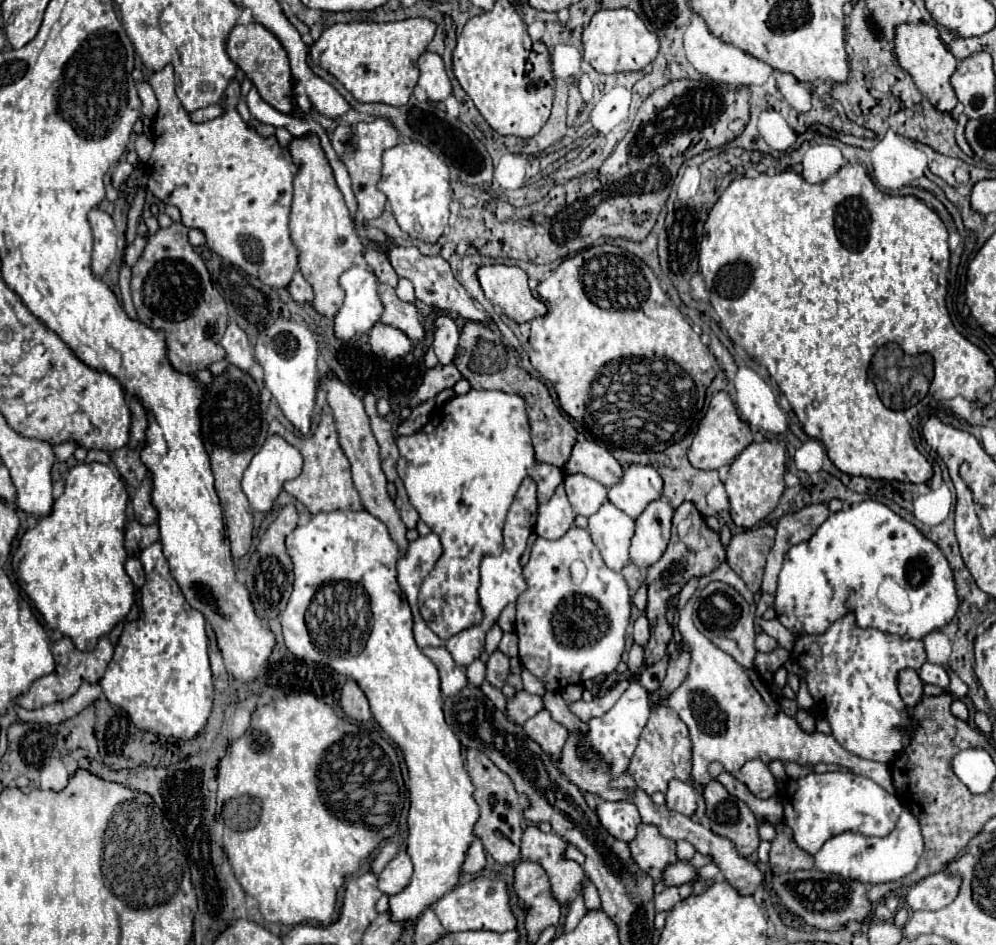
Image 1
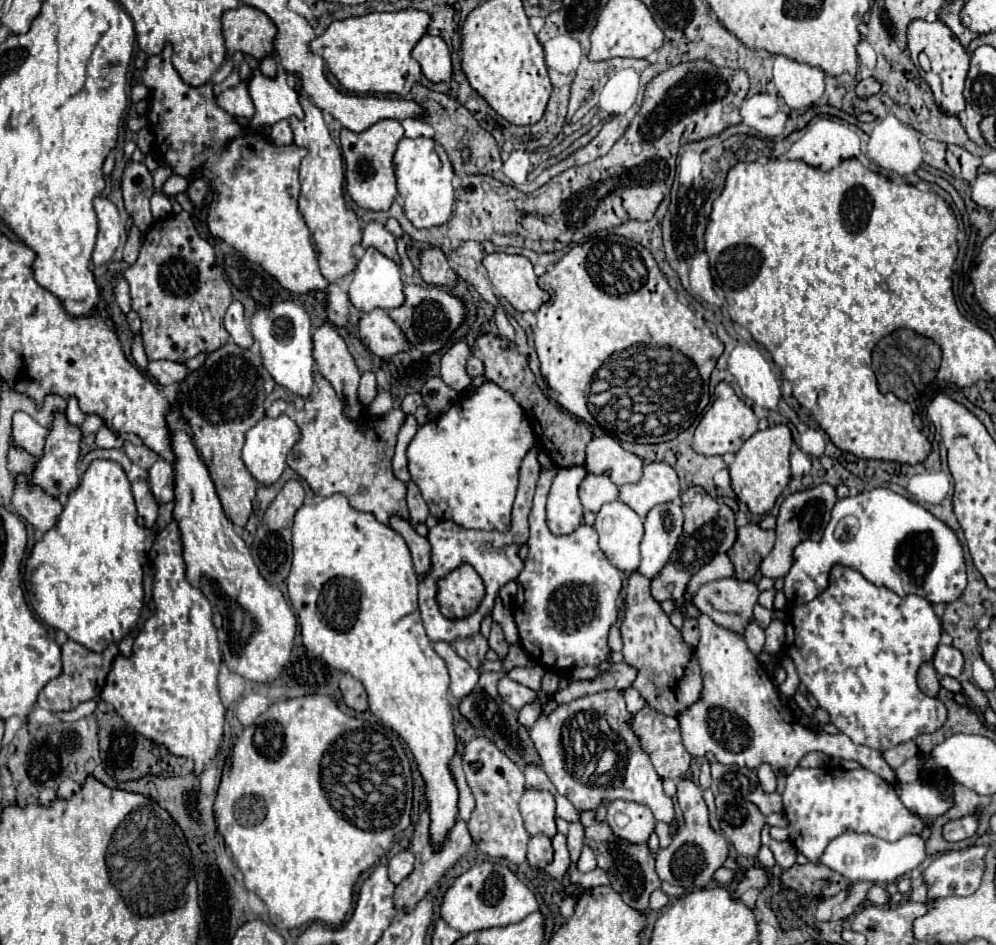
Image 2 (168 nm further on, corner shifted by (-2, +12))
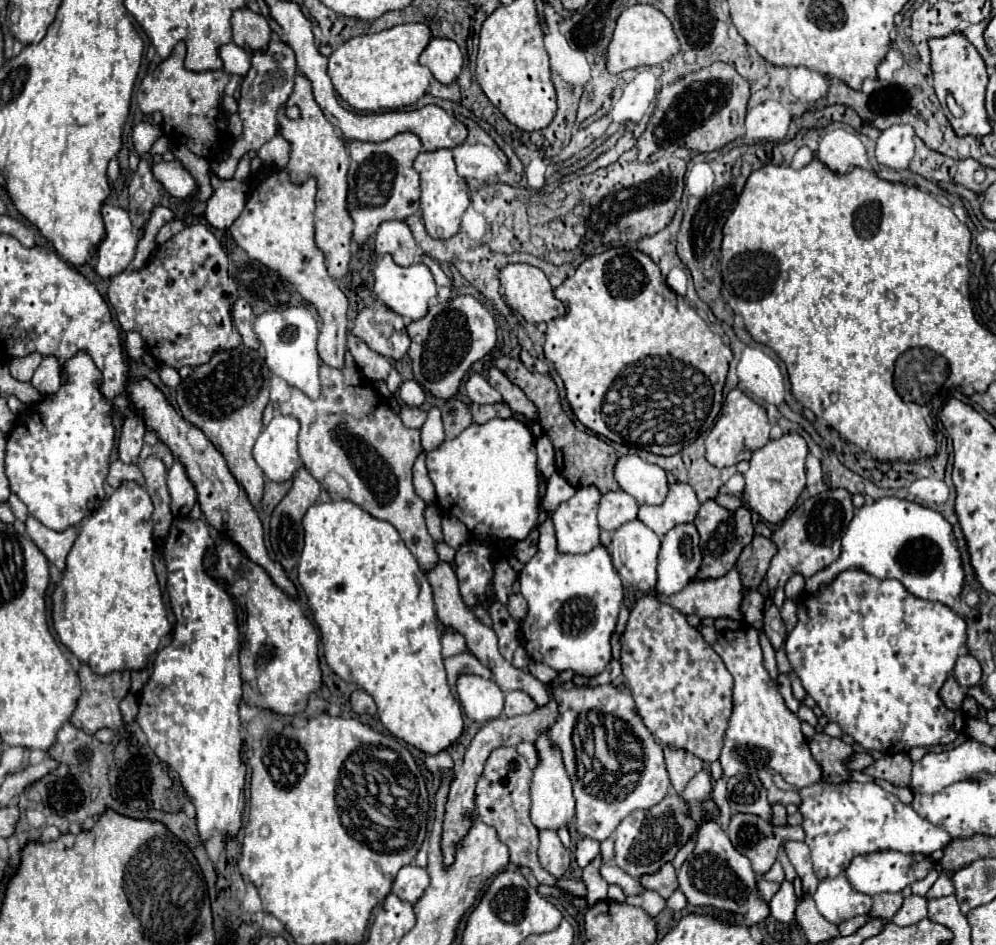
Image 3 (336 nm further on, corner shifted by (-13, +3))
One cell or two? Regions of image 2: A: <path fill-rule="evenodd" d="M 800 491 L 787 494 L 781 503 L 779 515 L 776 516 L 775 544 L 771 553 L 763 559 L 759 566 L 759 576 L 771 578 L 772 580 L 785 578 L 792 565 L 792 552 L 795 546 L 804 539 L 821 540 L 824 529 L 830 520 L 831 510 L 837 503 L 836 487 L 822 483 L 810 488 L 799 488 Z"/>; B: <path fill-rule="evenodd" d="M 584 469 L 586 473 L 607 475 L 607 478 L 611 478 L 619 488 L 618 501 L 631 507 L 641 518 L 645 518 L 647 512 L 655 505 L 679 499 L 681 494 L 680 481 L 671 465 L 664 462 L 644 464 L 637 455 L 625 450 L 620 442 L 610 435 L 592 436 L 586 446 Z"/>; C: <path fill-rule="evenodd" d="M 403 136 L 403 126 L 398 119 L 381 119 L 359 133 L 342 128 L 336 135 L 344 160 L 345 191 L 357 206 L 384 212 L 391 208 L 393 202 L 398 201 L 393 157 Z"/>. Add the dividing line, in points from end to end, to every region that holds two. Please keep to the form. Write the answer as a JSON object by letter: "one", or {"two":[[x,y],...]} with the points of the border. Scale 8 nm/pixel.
{"A":"one","B":{"two":[[643,463],[641,474],[637,480],[618,486]]},"C":"one"}

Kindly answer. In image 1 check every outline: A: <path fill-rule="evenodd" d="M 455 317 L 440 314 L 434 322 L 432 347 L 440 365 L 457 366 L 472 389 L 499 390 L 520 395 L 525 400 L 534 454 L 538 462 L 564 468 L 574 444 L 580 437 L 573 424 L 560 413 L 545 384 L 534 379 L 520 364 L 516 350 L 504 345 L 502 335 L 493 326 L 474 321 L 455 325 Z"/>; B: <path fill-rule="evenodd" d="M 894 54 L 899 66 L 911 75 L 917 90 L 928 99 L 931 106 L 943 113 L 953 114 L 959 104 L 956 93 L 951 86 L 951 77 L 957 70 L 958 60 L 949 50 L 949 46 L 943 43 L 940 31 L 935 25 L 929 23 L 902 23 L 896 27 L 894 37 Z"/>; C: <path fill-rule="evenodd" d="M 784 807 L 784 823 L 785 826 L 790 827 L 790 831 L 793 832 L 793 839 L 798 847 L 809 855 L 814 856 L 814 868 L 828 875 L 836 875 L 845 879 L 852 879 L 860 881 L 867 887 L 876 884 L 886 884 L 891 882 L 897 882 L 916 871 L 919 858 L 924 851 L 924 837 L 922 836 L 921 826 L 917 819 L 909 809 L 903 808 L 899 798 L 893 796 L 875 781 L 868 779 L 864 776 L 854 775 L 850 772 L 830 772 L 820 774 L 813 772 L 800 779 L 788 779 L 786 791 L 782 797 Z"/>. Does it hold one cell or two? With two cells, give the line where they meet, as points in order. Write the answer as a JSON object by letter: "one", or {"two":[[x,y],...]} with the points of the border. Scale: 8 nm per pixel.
{"A":{"two":[[460,332],[458,347],[453,359],[454,363]]},"B":"one","C":{"two":[[904,808],[899,813],[894,827],[884,836],[842,831],[831,836],[813,855]]}}

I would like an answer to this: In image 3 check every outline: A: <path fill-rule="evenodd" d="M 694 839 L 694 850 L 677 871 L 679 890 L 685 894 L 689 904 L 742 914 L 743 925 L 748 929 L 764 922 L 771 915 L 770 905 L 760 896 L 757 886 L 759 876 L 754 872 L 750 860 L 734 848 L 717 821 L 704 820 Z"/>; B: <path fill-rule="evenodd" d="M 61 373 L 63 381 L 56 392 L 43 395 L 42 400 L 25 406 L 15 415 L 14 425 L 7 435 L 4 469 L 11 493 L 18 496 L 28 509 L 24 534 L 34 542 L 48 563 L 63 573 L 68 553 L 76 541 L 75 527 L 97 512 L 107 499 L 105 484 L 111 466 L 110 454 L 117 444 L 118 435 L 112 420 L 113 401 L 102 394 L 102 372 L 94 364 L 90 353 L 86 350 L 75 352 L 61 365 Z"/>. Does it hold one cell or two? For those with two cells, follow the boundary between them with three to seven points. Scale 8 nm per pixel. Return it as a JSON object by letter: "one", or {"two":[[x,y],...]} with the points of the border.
{"A":"one","B":{"two":[[29,516],[35,517],[47,527],[56,531],[62,531],[71,526],[74,527]]}}

